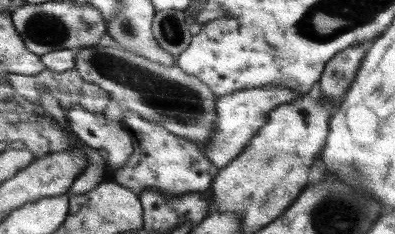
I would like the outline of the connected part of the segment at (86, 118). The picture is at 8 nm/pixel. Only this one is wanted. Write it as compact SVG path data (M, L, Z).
M70 106L66 113L72 132L81 141L92 148L107 150L106 169L109 179L112 172L123 167L133 153L130 132L122 120L110 121L103 114L94 113L82 106Z

